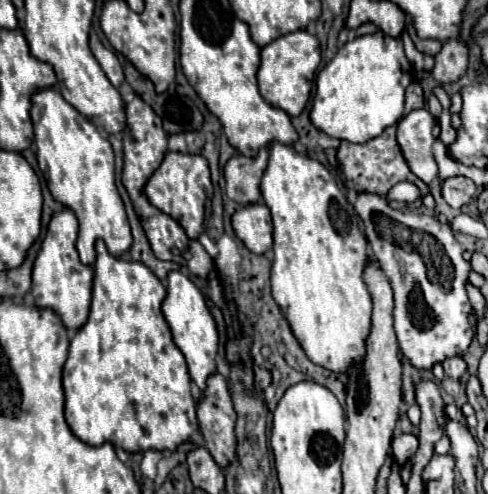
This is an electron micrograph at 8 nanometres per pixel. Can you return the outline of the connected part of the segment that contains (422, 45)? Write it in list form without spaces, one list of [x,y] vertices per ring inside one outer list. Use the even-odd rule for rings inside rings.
[[[411,23],[407,25],[407,31],[409,31],[415,47],[417,47],[421,53],[425,53],[425,55],[437,55],[437,53],[439,53],[439,49],[441,49],[441,43],[439,43],[439,41],[435,41],[435,39],[427,39],[427,41],[419,39],[419,37],[415,35],[415,29],[413,29]]]

